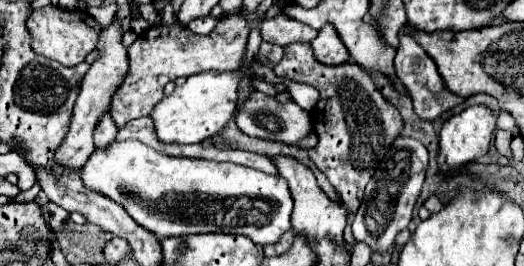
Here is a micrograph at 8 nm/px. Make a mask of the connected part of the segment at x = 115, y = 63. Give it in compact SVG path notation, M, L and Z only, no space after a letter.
M118 16L114 18L114 22L110 26L102 28L102 32L100 32L100 40L98 40L100 56L90 66L90 70L86 72L86 76L82 80L80 94L78 94L78 100L74 104L74 114L72 114L68 136L64 138L62 146L56 150L56 160L60 164L64 164L66 168L70 168L70 170L82 168L84 162L88 162L88 158L92 156L92 152L94 152L94 142L92 142L94 130L96 130L98 122L102 120L102 116L108 112L114 94L118 92L120 84L126 78L128 54L126 54L126 48L122 44L122 34L124 34L124 28L122 28L122 20Z

